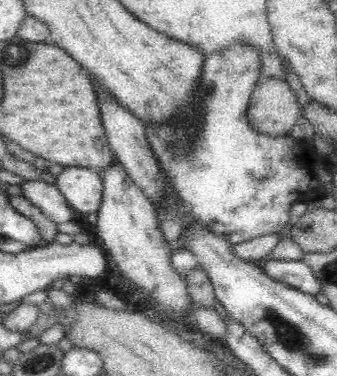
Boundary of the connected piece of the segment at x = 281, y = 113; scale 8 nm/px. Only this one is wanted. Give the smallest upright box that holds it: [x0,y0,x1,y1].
[247,79,302,136]

